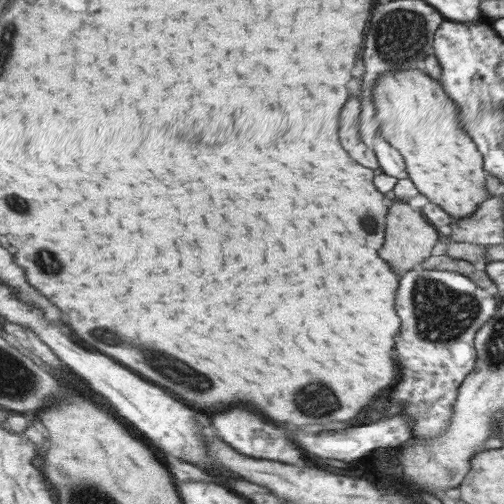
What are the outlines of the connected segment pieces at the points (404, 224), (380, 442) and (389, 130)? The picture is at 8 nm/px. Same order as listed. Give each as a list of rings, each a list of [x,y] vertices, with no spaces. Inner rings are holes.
[[[396,200],[387,208],[385,214],[385,238],[383,246],[379,248],[379,258],[383,258],[393,270],[399,270],[399,273],[407,273],[413,268],[418,268],[420,263],[428,257],[435,242],[439,240],[439,234],[423,220],[423,216],[409,204],[403,204],[403,201]]]
[[[397,414],[389,419],[379,419],[375,424],[335,430],[335,432],[329,430],[313,433],[307,428],[293,433],[292,438],[297,442],[297,446],[301,446],[301,450],[305,450],[305,454],[309,454],[309,458],[329,458],[329,460],[351,462],[351,460],[363,458],[367,452],[375,448],[398,448],[411,437],[411,424],[413,424],[411,417]]]
[[[418,65],[407,70],[389,70],[376,81],[372,89],[376,117],[381,119],[380,133],[400,152],[406,163],[408,179],[431,204],[437,204],[451,219],[461,220],[473,216],[481,202],[489,198],[485,190],[485,172],[475,144],[460,123],[460,110],[455,114],[455,102],[443,94],[440,82],[425,74]]]

